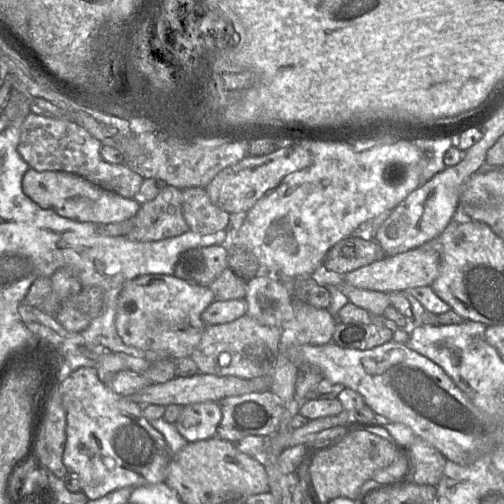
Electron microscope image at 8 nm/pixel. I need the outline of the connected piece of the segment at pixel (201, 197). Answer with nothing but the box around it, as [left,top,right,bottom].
[181,188,230,235]

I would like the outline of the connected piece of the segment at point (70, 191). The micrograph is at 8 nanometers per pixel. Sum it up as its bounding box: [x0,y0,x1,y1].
[22,168,142,223]

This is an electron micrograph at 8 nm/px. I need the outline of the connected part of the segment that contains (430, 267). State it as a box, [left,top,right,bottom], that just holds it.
[343,244,439,293]

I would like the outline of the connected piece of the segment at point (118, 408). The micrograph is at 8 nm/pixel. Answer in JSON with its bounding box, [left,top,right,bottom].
[58,367,173,500]

